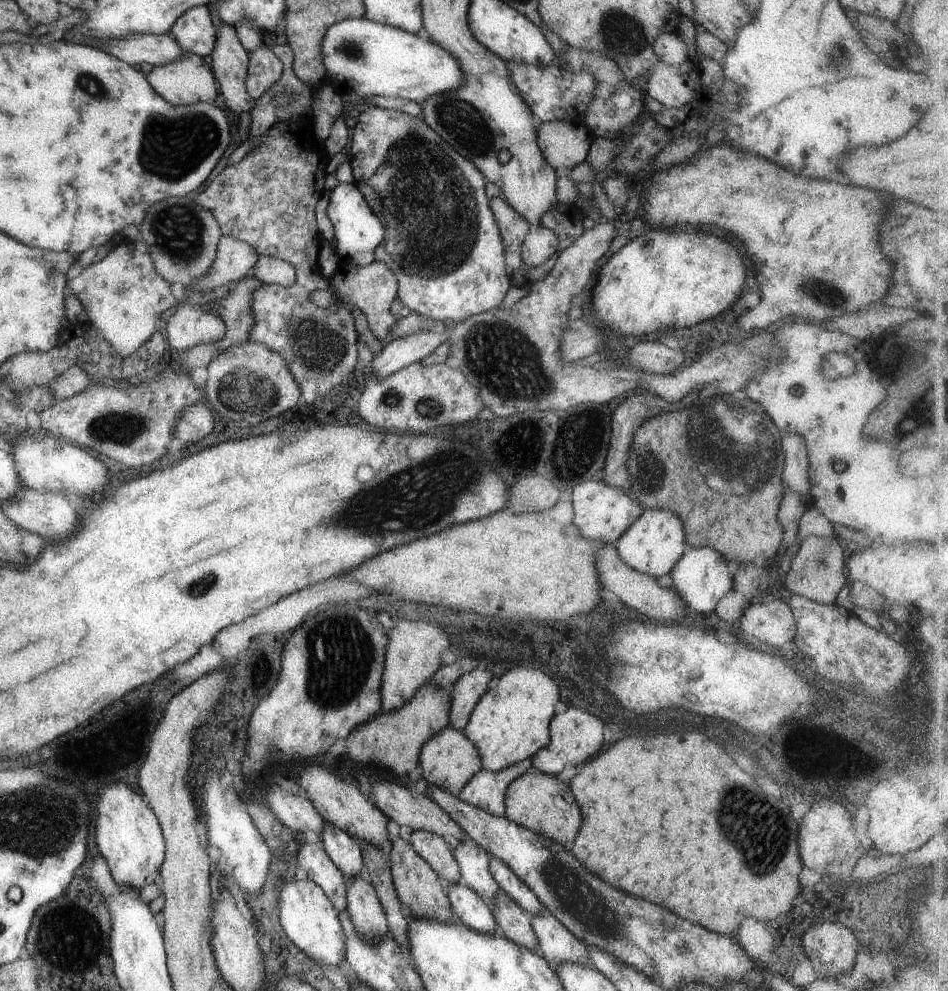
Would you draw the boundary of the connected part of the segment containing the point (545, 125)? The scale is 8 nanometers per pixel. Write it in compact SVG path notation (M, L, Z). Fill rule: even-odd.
M573 120L542 121L536 130L536 146L553 169L580 164L592 139L581 122Z

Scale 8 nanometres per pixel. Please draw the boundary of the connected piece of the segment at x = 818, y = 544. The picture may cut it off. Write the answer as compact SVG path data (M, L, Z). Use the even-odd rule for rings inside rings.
M810 535L798 547L797 554L791 559L789 572L785 574L785 588L792 595L800 595L812 602L833 604L837 593L846 582L843 577L844 546L836 536L829 538Z

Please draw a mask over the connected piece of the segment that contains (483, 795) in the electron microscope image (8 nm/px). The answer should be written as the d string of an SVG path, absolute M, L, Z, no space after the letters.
M524 759L497 772L481 768L468 782L465 782L456 798L460 802L483 810L486 814L503 817L505 790L509 782L530 771L531 766L531 760Z

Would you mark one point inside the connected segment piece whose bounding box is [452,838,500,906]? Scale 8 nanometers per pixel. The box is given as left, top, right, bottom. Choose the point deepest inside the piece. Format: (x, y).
(473, 862)

